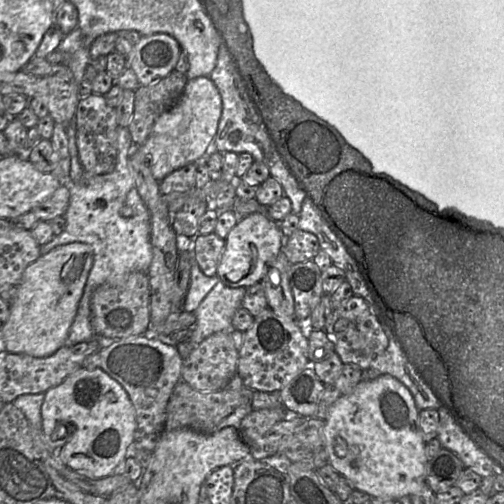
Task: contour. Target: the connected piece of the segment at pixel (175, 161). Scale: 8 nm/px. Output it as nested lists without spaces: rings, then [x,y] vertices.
[[[199,77],[187,81],[177,103],[168,112],[158,118],[145,143],[137,146],[137,149],[144,156],[145,163],[156,181],[160,183],[167,175],[188,164],[204,162],[203,159],[212,150],[221,112],[221,96],[217,87],[209,77]]]

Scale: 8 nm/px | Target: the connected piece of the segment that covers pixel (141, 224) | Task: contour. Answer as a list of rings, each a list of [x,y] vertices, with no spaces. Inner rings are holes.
[[[118,126],[117,159],[114,169],[105,174],[84,172],[79,179],[70,182],[69,205],[63,215],[66,220],[65,229],[60,234],[54,235],[48,243],[40,246],[41,255],[60,245],[73,242],[88,244],[93,250],[92,267],[67,337],[67,344],[70,346],[94,338],[106,343],[106,340],[96,336],[92,327],[90,300],[93,292],[104,284],[122,284],[124,276],[129,272],[147,273],[152,261],[149,212],[147,210],[139,214],[137,203],[129,198],[129,194],[135,187],[133,168],[130,162],[135,147],[128,128]],[[124,205],[129,205],[133,209],[133,216],[124,217],[120,214]]]

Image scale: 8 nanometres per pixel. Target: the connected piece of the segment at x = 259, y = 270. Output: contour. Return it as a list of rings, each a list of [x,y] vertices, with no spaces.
[[[254,213],[241,218],[225,239],[216,275],[230,288],[249,288],[260,283],[281,252],[283,241],[279,224],[268,215]]]

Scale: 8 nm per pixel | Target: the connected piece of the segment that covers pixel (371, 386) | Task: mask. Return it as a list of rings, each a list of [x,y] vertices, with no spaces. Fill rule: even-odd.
[[[384,374],[373,380],[362,380],[346,396],[340,398],[325,419],[324,447],[332,468],[352,482],[358,491],[372,498],[387,497],[395,501],[410,496],[425,482],[428,458],[418,414],[411,392],[394,377]]]

